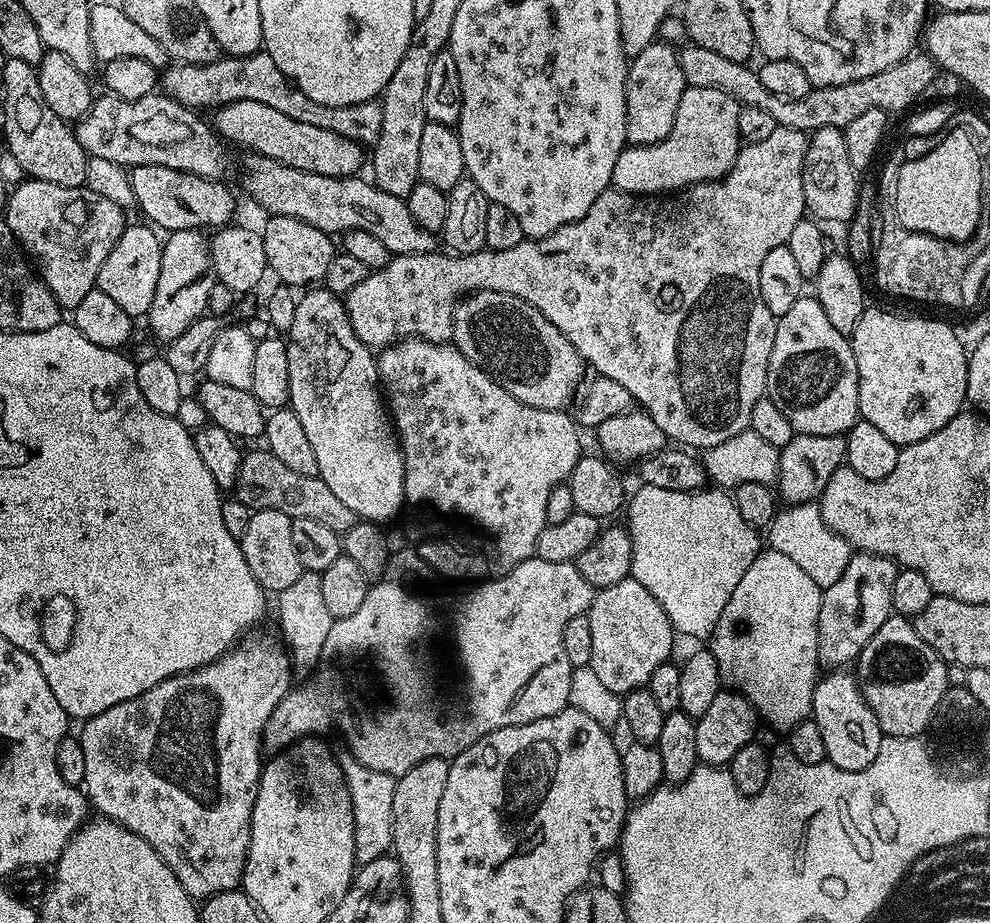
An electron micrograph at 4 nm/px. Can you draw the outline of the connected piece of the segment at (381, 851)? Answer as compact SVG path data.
M347 746L335 749L336 761L346 778L346 788L350 790L350 802L354 806L354 854L357 865L374 862L374 858L386 856L392 852L394 838L394 786L396 777L382 774L382 770L370 770L362 766L358 758Z

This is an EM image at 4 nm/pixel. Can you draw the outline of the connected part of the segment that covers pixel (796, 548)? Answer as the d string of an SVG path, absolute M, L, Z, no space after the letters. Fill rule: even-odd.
M815 503L789 505L781 509L770 525L771 532L769 547L793 559L821 590L832 586L849 564L851 545L826 526L822 521L820 507Z

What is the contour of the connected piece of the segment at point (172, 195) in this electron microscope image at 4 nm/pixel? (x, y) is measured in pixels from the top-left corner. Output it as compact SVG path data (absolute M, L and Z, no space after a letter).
M135 165L129 171L130 186L134 186L134 198L139 215L149 225L165 233L195 228L219 230L231 225L236 216L236 196L227 183L202 178L192 172L170 170L170 166Z

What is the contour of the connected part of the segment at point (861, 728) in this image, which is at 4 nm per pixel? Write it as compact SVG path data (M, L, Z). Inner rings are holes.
M832 670L829 676L821 675L816 681L814 698L812 699L811 719L818 726L826 745L827 763L838 766L842 770L861 772L878 758L878 746L885 735L880 731L878 718L874 718L874 710L860 693L860 681L848 670Z

